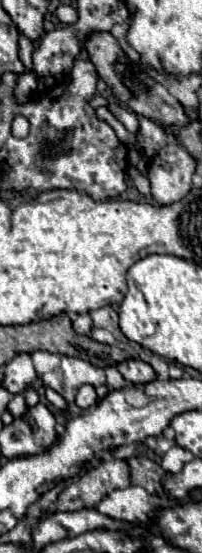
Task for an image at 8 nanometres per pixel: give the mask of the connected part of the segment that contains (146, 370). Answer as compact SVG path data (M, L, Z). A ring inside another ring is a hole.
M141 359L121 361L121 363L117 363L117 369L119 369L119 373L121 373L127 381L131 381L131 383L141 383L141 385L145 385L145 383L149 383L149 381L155 379L153 367L147 365L145 361L141 361Z

